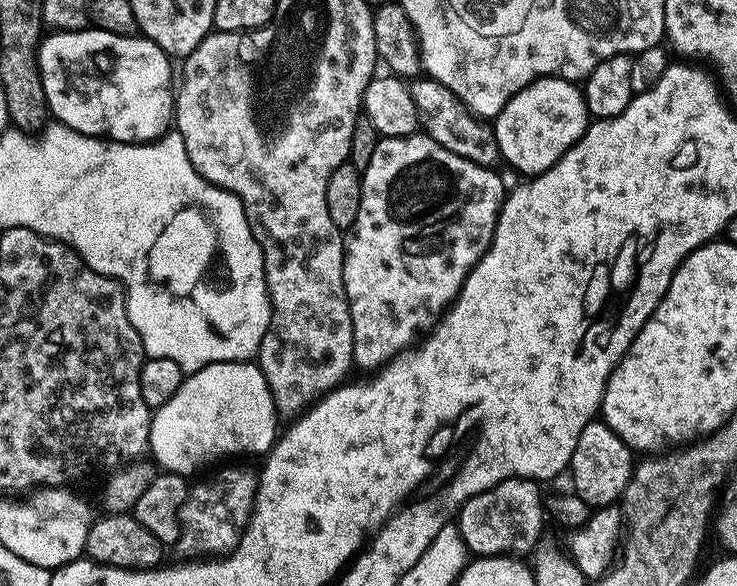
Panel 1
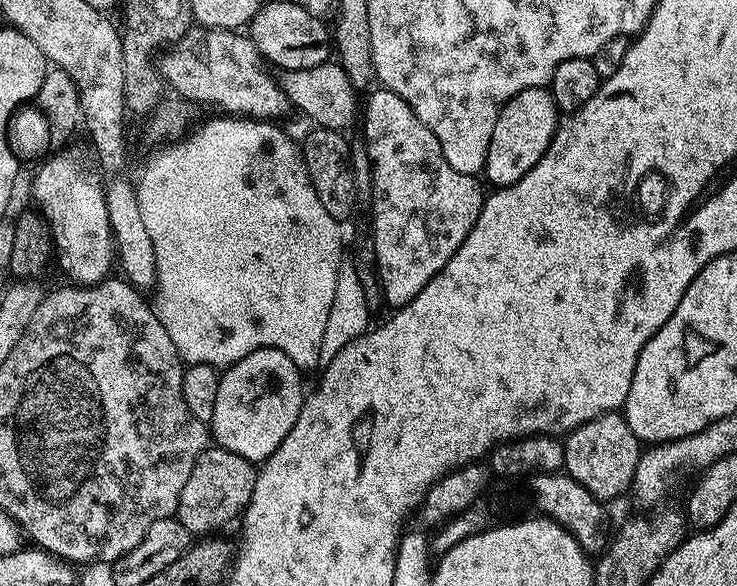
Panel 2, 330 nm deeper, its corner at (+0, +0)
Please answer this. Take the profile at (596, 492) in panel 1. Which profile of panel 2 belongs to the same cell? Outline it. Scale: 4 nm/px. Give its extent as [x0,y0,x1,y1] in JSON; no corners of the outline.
[563,411,642,502]

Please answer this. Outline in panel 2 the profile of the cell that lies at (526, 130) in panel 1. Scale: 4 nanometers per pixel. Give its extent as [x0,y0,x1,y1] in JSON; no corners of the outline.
[483,87,558,188]

